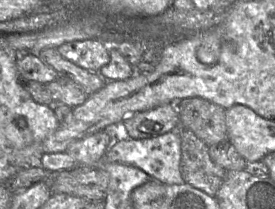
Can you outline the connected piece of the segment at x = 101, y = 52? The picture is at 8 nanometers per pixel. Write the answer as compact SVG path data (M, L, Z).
M81 40L67 42L57 51L77 66L92 72L98 72L110 61L109 46L100 40Z

